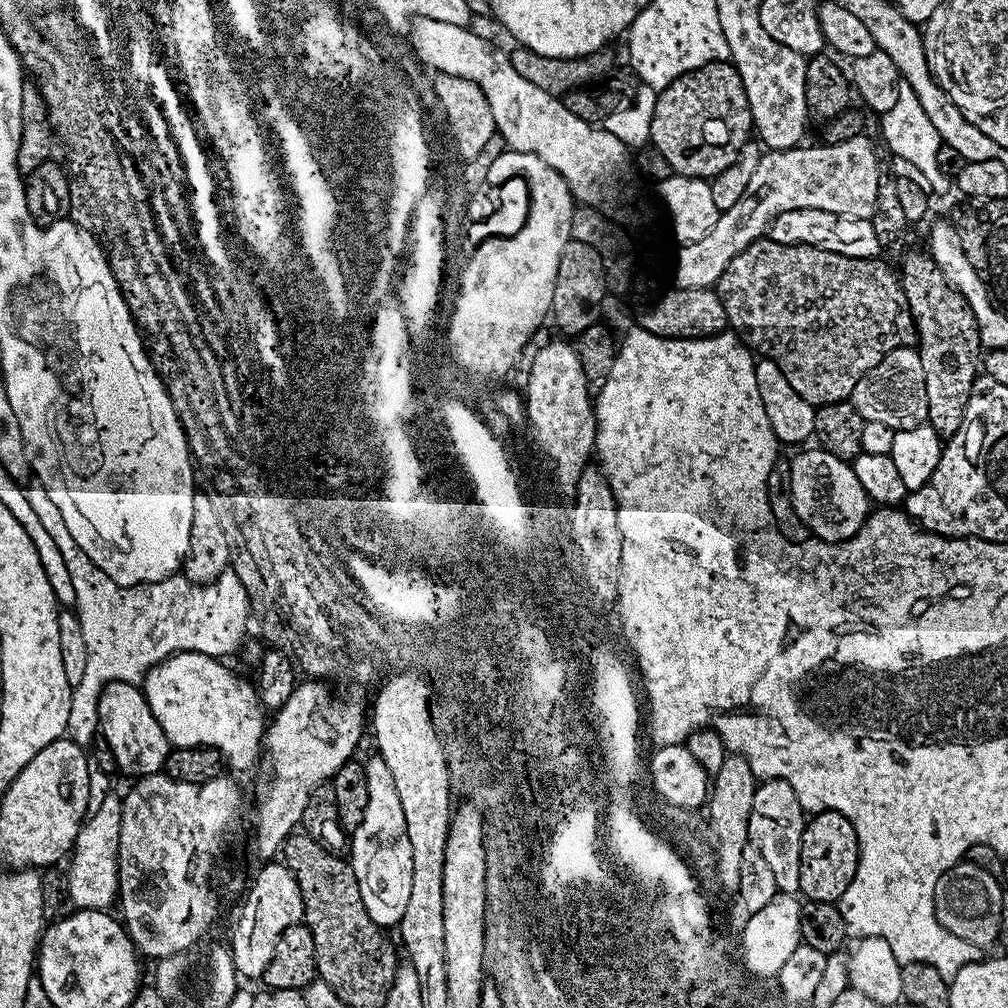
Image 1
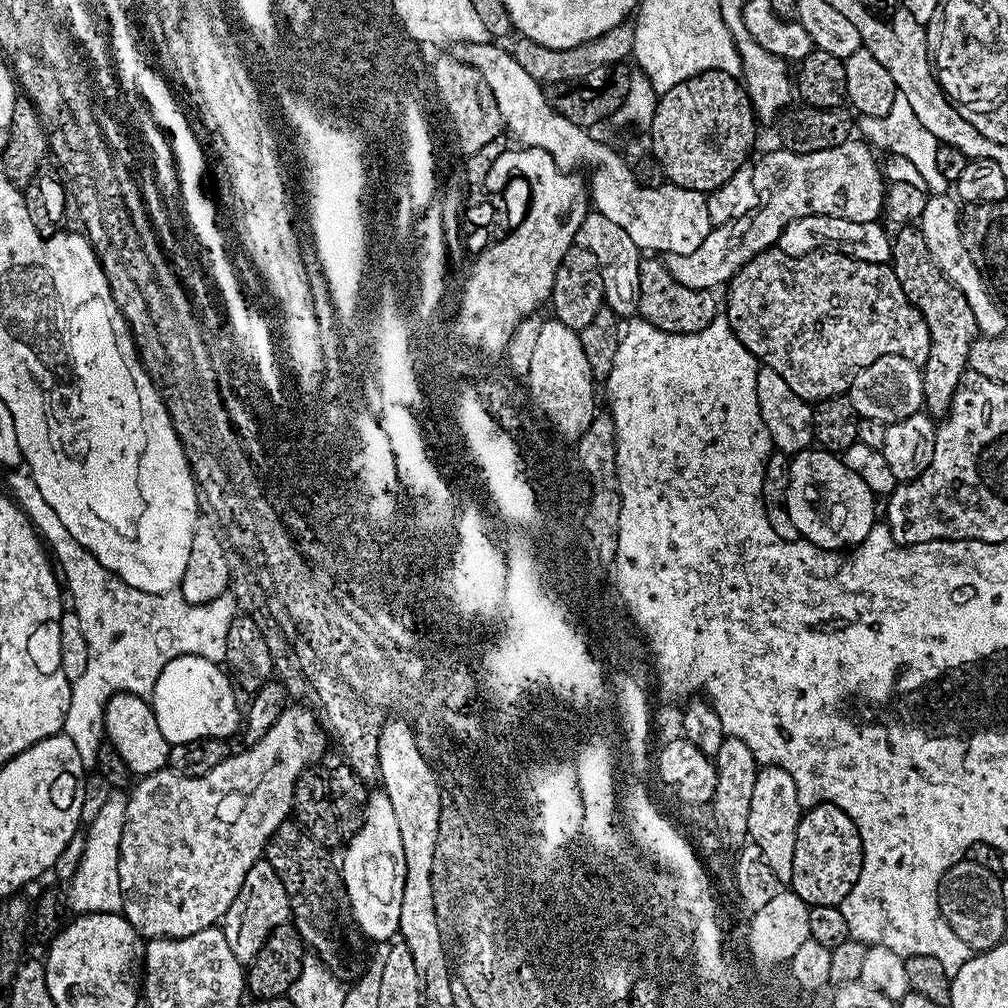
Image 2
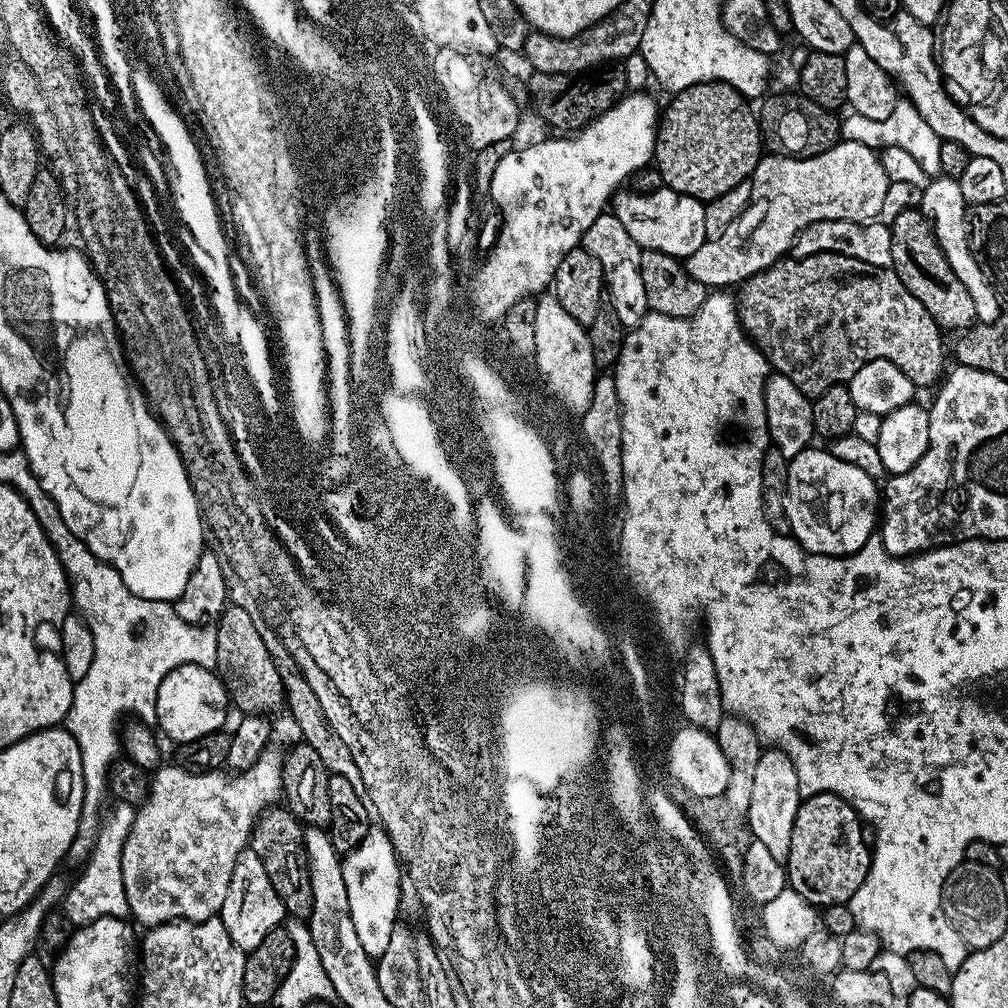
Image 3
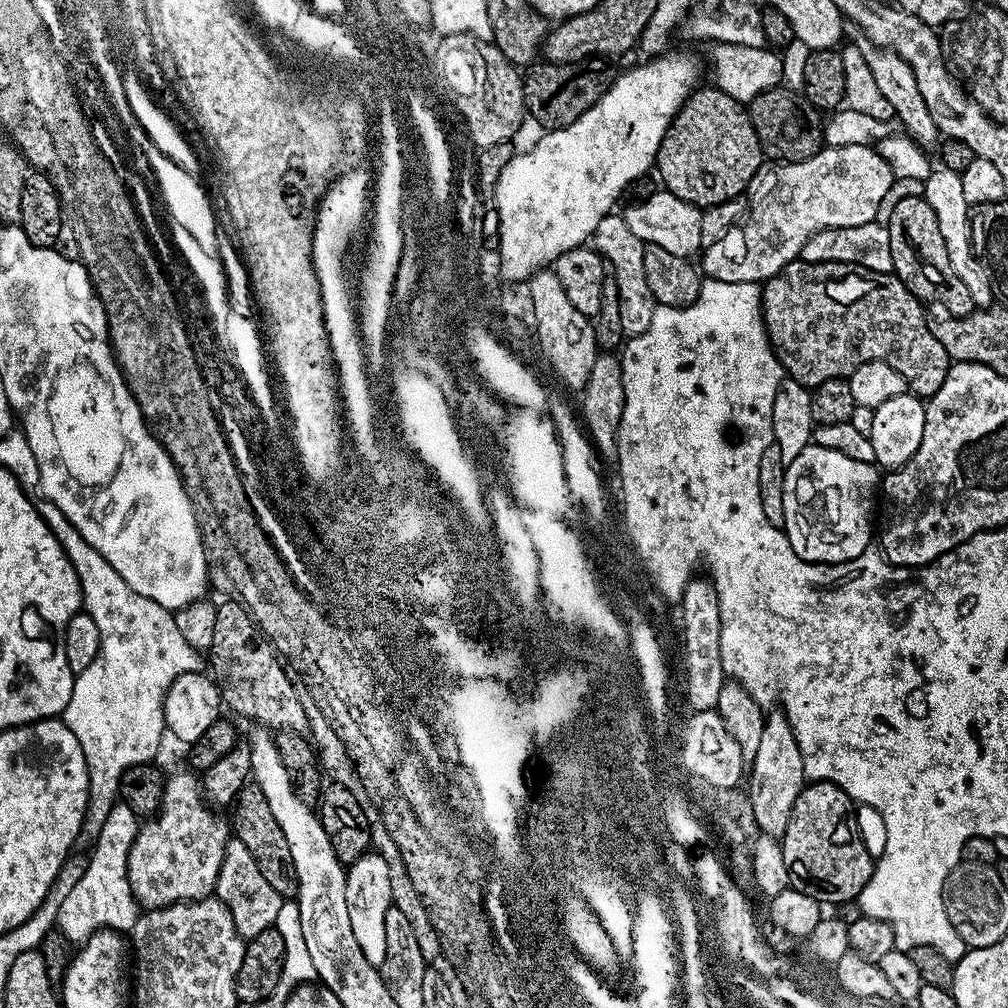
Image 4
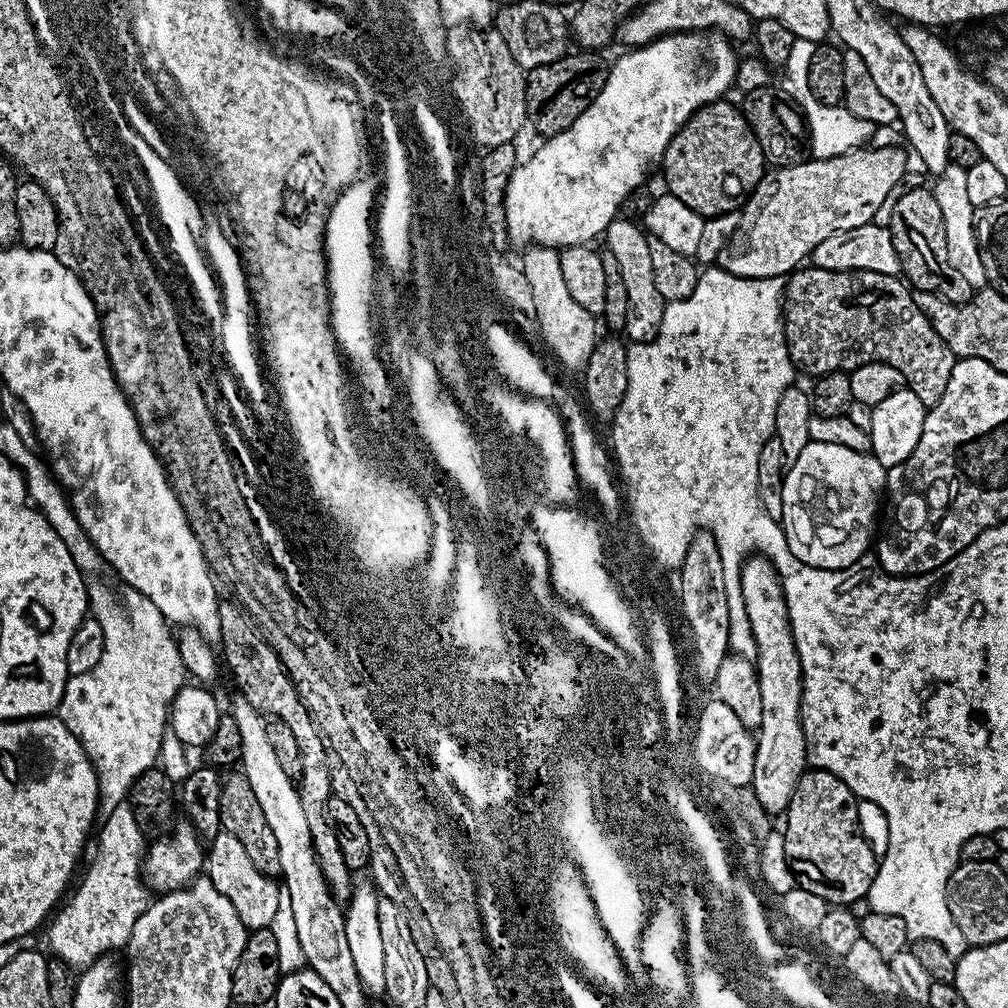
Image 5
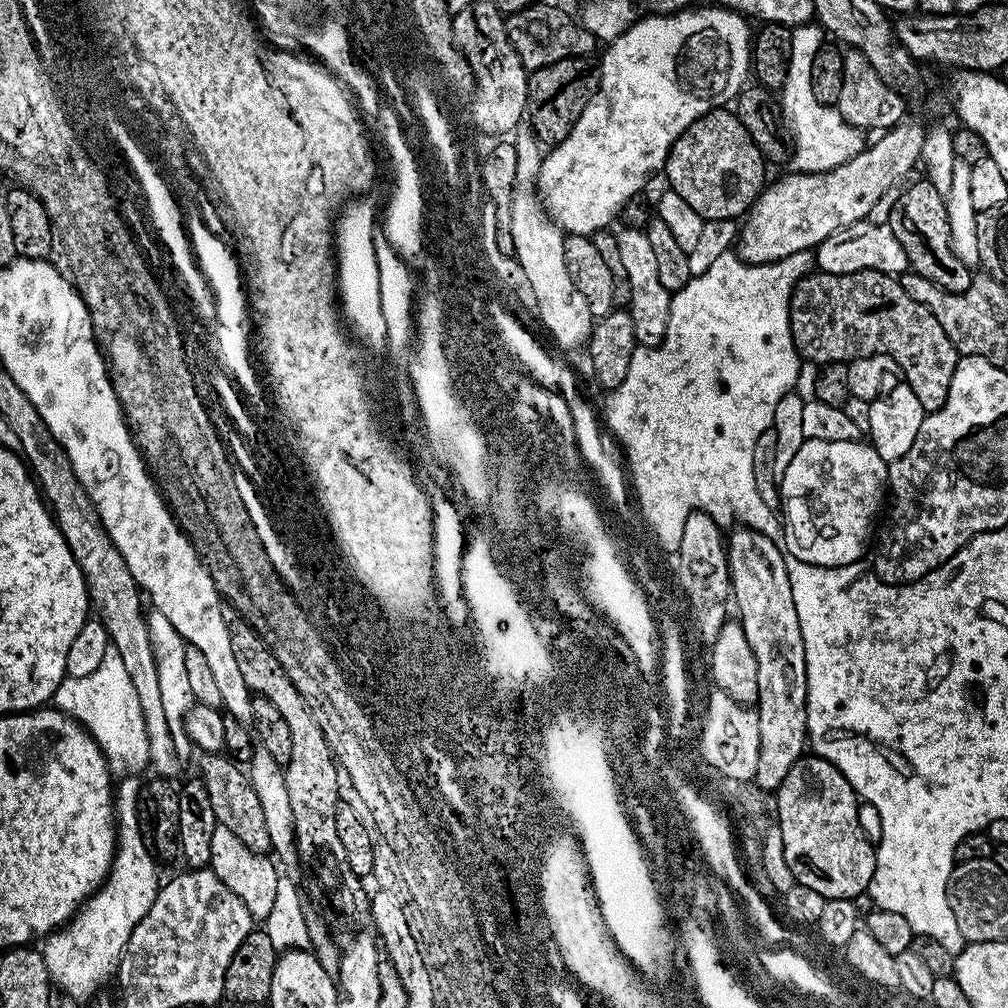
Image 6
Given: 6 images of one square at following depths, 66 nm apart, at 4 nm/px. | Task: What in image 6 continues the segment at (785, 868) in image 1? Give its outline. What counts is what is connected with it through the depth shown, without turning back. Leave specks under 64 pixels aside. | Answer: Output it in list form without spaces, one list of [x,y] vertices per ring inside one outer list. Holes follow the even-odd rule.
[[[747,526],[735,529],[733,536],[726,540],[728,550],[728,573],[732,579],[731,599],[738,613],[746,642],[754,650],[758,662],[758,730],[760,731],[760,749],[758,750],[758,770],[755,774],[757,786],[766,793],[775,793],[782,786],[790,766],[798,762],[806,752],[808,739],[808,671],[806,670],[806,650],[802,642],[802,630],[798,622],[798,610],[794,606],[794,594],[788,577],[788,561],[781,545],[766,538],[761,532],[755,532]]]

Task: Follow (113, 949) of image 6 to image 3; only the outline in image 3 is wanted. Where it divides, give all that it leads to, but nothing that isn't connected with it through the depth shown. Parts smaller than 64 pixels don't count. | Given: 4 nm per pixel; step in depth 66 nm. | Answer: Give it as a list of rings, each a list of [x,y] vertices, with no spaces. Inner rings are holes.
[[[117,800],[112,806],[112,809],[107,809],[100,821],[98,834],[91,841],[92,853],[88,856],[84,873],[73,879],[62,901],[62,911],[73,926],[83,926],[103,916],[124,918],[129,915],[126,890],[122,886],[122,846],[126,846],[126,838],[130,838],[130,826],[134,826],[137,805]]]

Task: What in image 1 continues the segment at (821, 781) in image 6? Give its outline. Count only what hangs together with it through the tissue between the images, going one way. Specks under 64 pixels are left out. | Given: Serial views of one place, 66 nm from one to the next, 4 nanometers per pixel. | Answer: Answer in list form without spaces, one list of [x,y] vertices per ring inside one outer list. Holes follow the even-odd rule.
[[[837,812],[815,813],[805,823],[802,834],[799,895],[804,900],[839,902],[854,878],[859,861],[860,847],[852,823]]]

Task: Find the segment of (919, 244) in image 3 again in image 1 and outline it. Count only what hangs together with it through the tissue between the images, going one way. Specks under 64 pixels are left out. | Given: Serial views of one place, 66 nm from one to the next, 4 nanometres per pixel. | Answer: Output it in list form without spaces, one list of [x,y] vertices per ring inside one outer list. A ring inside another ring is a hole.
[[[927,251],[910,252],[903,257],[905,260],[901,262],[900,268],[898,264],[898,275],[910,306],[912,323],[916,325],[922,374],[926,374],[926,423],[941,438],[947,438],[962,426],[972,383],[978,375],[978,365],[982,360],[978,322],[966,298],[962,298],[962,294],[958,294],[958,290],[946,282],[942,270],[938,270]]]

